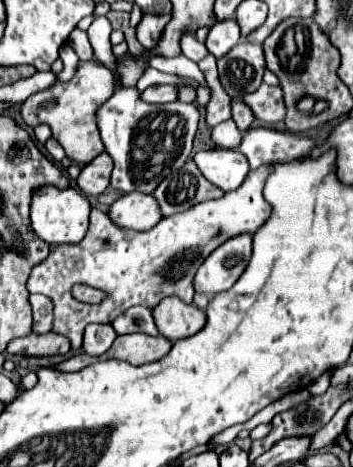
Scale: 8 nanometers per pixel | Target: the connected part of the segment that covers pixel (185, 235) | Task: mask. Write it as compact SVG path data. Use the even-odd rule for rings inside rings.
M269 166L249 170L249 178L245 178L245 182L237 190L227 192L225 196L221 196L217 200L205 200L201 204L195 204L193 208L189 208L185 212L165 216L155 228L151 228L147 232L121 228L117 224L113 224L113 220L109 218L107 212L93 208L87 236L79 244L55 246L51 250L51 254L31 270L31 276L27 280L27 288L29 288L31 294L35 294L35 292L45 294L47 298L53 300L53 306L55 306L53 332L67 336L69 342L71 342L71 350L79 352L81 346L83 346L83 332L85 332L87 324L93 324L93 322L111 324L127 308L137 306L137 304L147 306L147 308L155 308L165 296L179 296L183 302L189 304L193 300L193 294L195 294L193 278L195 278L197 268L203 264L203 260L217 246L221 246L225 240L229 240L237 234L243 234L243 232L253 234L255 230L259 230L269 220L271 204L265 202L265 198L263 198L263 184L265 184L267 174L269 174ZM79 282L107 292L107 298L101 304L83 304L83 302L75 300L71 296L71 286L79 284Z

